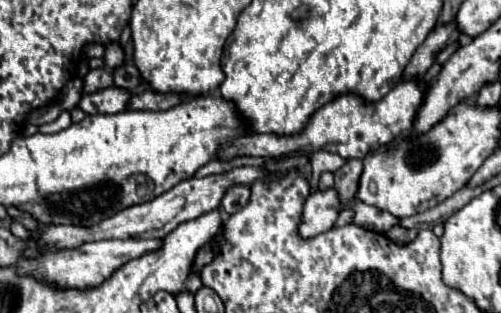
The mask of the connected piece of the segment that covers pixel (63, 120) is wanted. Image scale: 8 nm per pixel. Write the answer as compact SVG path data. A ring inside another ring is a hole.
M63 111L61 115L54 122L40 126L39 132L43 134L52 134L66 129L72 124L70 112Z

